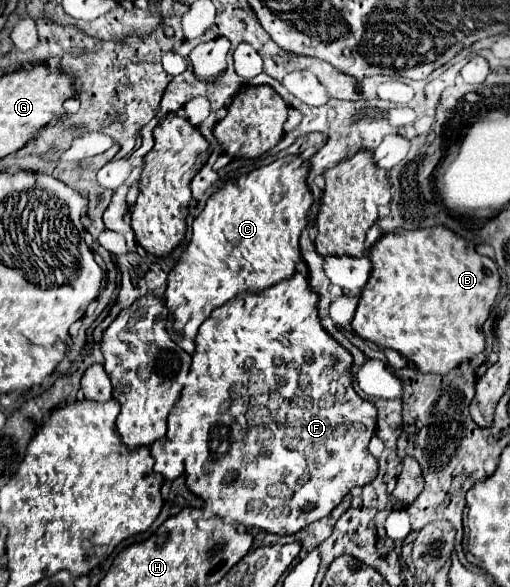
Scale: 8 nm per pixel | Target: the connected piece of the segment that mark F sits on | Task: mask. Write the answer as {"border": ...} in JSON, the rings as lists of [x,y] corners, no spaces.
{"border":[[[295,274],[289,280],[283,280],[275,286],[271,286],[265,292],[259,294],[245,294],[229,304],[223,304],[217,308],[199,328],[195,338],[195,352],[193,352],[193,364],[187,376],[187,382],[183,386],[183,392],[179,394],[177,404],[171,408],[167,418],[167,438],[179,438],[185,446],[185,484],[187,488],[199,496],[207,508],[211,508],[211,514],[221,518],[225,524],[231,526],[245,526],[245,528],[259,528],[271,534],[293,534],[303,530],[305,526],[313,524],[315,520],[325,518],[341,500],[345,494],[351,492],[355,486],[365,486],[377,476],[377,458],[371,456],[367,450],[367,444],[371,436],[375,434],[375,420],[377,410],[371,402],[363,400],[353,390],[351,380],[351,366],[353,358],[351,354],[339,346],[323,328],[317,316],[317,296],[313,296],[307,276]]]}

